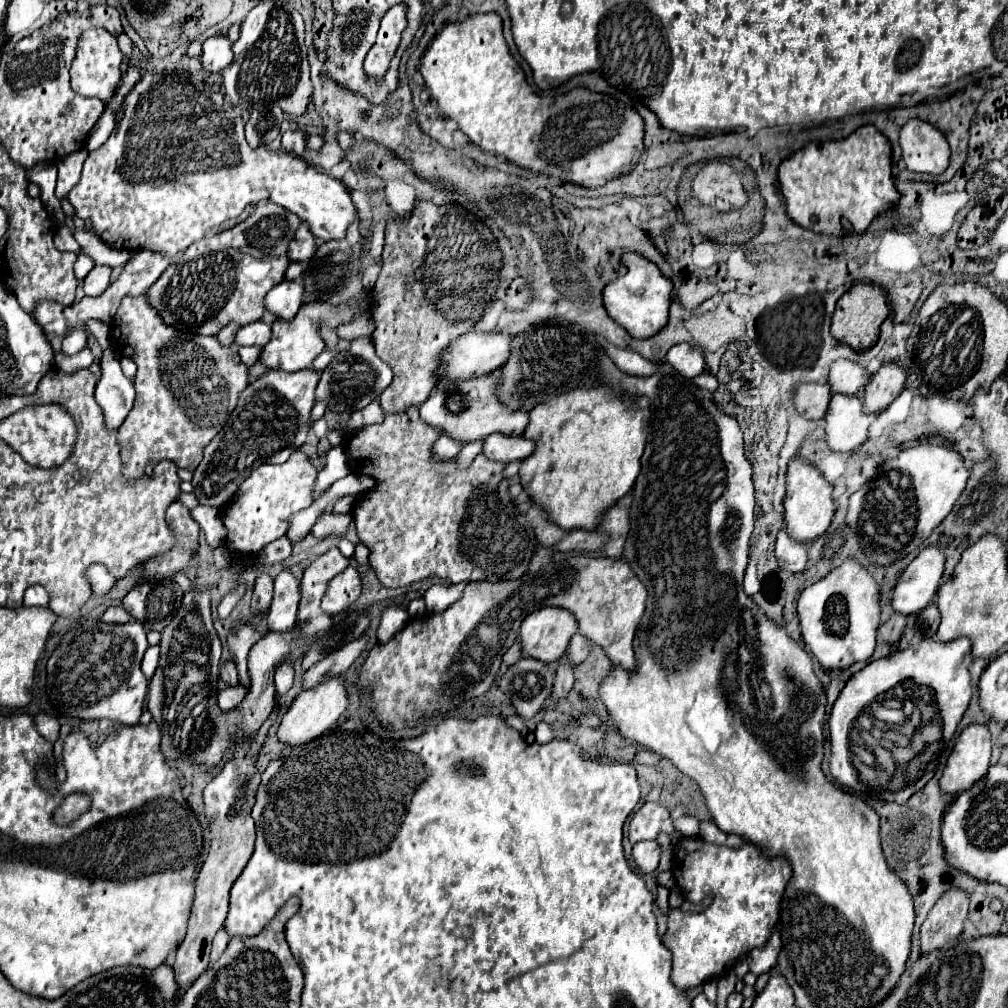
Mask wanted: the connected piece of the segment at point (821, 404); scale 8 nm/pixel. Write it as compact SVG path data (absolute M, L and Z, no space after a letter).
M803 384L795 392L795 408L801 416L809 420L819 420L825 416L831 400L831 390L827 384Z

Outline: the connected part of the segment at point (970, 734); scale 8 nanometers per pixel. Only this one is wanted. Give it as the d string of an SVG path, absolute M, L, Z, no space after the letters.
M983 724L967 726L947 758L947 768L939 780L945 794L957 796L969 790L989 770L991 758L991 734Z

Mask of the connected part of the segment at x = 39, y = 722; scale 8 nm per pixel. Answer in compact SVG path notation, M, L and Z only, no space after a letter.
M39 712L39 714L33 718L33 722L35 722L37 730L41 732L41 736L43 736L45 740L49 740L49 742L55 742L55 740L57 740L57 736L59 736L59 722L57 722L53 716Z

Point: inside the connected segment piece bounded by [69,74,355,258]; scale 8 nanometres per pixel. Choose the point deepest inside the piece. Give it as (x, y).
(163, 191)

